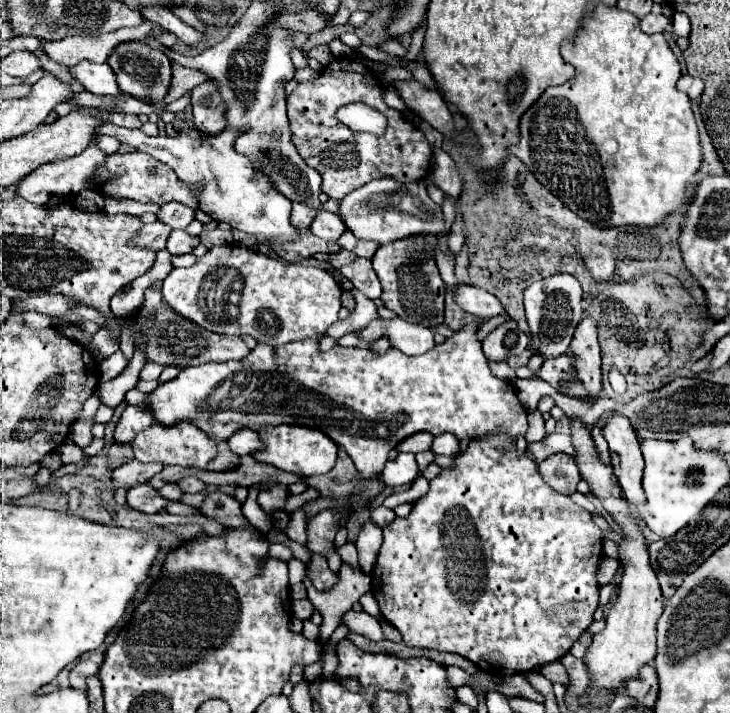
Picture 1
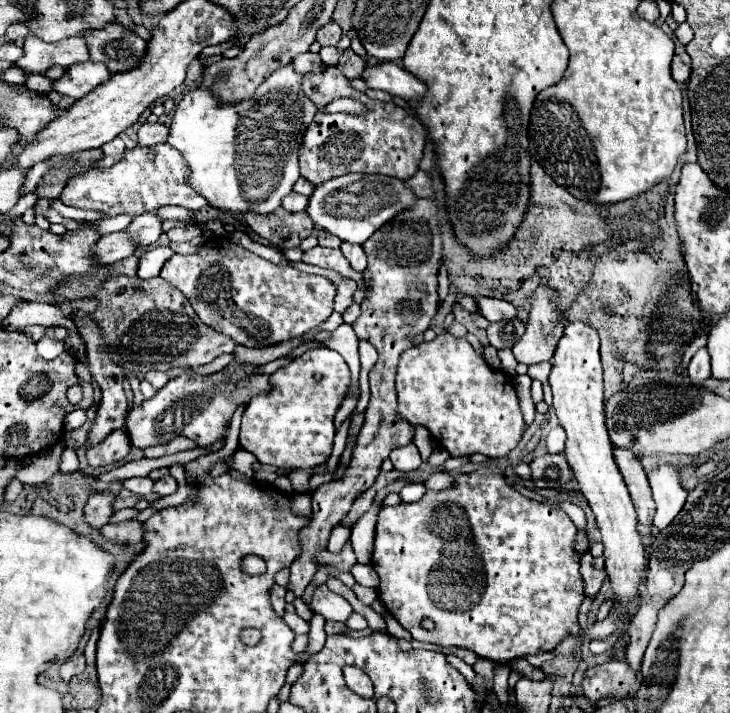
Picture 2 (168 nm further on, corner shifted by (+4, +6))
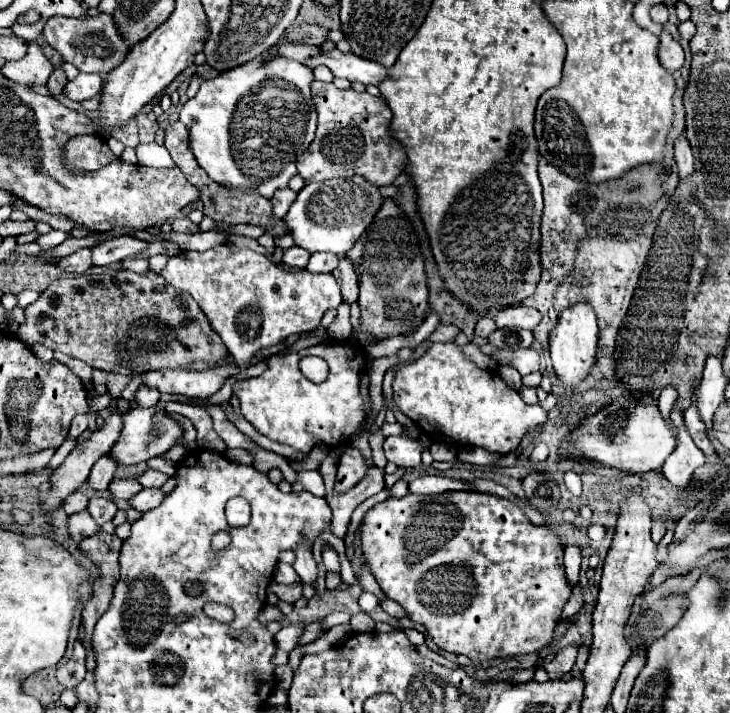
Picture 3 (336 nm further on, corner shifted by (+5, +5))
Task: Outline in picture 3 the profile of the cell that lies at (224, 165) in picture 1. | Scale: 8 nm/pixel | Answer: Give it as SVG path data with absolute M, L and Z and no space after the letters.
M258 59L246 63L246 65L240 65L236 69L230 69L228 73L220 73L216 75L214 79L208 79L200 85L198 93L188 99L180 111L180 121L184 123L184 127L188 129L188 135L190 135L190 149L198 161L198 165L208 173L208 177L224 187L234 187L234 189L244 189L244 191L256 191L260 197L264 199L272 199L274 193L278 189L284 189L288 187L288 181L292 179L292 175L296 175L296 157L300 153L304 153L308 149L308 145L312 143L314 139L314 131L316 131L316 111L314 111L314 105L312 105L312 97L310 97L310 83L314 81L314 75L312 75L312 69L308 69L306 65L302 63L296 63L292 59L274 59L274 61L268 61L268 63L260 63Z

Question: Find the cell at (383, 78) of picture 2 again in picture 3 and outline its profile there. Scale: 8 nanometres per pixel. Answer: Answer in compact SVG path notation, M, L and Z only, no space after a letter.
M334 49L332 53L320 53L320 57L310 59L306 63L310 69L318 67L318 65L326 65L334 77L344 77L348 81L358 81L364 85L380 85L380 81L388 79L388 71L384 65L376 63L376 61L368 61L362 59L354 53L340 53L338 49Z

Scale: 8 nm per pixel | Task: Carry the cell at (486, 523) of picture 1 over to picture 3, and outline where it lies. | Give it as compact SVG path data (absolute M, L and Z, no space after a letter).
M448 491L448 493L440 493L436 497L420 497L420 495L408 493L406 497L400 497L400 499L386 499L386 501L374 505L364 515L360 539L362 539L362 555L366 557L366 561L372 569L372 575L376 577L384 595L394 599L400 607L404 607L408 619L412 623L424 625L426 637L430 637L440 649L452 651L452 653L462 653L462 655L470 657L474 663L494 659L494 657L514 657L514 655L538 653L540 649L548 647L554 641L562 609L572 595L572 585L566 579L564 561L562 561L564 547L560 543L560 537L554 533L552 525L534 525L526 517L524 509L506 497L478 493L478 491Z

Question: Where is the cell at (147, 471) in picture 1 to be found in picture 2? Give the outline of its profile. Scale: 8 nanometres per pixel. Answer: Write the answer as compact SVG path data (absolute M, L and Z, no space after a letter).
M115 480L111 482L111 490L109 492L101 492L101 494L91 494L87 504L85 504L85 522L91 526L91 528L101 528L103 524L109 522L109 516L113 514L113 508L111 508L111 502L113 502L113 496L119 492L119 488L123 488L123 482L121 480Z

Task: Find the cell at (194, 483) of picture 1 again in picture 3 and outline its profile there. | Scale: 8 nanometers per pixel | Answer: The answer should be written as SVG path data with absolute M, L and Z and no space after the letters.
M152 487L152 489L142 489L138 495L134 495L130 499L130 505L144 513L144 511L150 511L150 509L158 507L162 503L162 499L164 499L162 489L160 487Z

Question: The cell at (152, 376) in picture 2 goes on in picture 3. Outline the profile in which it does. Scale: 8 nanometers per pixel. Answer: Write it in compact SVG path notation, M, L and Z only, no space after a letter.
M140 385L138 391L136 391L136 401L142 405L142 407L154 407L158 401L160 401L160 393L158 389L152 389L148 385Z

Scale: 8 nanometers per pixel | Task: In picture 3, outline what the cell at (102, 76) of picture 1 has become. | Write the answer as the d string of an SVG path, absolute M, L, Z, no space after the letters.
M80 73L76 79L68 81L68 85L64 87L64 95L72 101L84 101L84 99L92 99L100 93L102 89L102 75L88 75L88 73Z

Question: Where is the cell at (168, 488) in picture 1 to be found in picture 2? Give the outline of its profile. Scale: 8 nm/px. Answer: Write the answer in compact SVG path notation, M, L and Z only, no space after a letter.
M129 478L123 482L123 488L131 490L137 496L147 496L153 492L153 480L151 478Z

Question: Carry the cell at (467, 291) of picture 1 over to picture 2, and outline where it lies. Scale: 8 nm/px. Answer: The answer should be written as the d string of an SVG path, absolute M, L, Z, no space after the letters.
M481 298L481 300L477 300L477 304L479 304L479 314L483 314L489 322L501 322L501 320L517 318L517 308L505 300Z

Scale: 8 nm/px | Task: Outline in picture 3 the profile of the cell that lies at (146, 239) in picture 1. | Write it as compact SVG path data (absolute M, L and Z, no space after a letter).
M90 247L78 249L76 253L64 257L58 263L58 267L64 271L72 271L72 273L86 273L92 267L92 249Z

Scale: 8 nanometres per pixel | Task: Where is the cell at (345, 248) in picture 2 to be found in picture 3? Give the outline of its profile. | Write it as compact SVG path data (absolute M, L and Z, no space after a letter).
M348 257L340 259L340 265L332 271L338 285L342 287L344 303L352 303L358 299L358 275L354 271L354 265L348 261Z

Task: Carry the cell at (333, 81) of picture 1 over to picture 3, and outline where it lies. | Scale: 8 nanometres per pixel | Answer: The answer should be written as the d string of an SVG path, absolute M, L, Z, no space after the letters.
M312 83L312 101L318 113L318 129L316 137L310 143L310 147L296 159L298 173L304 177L304 181L326 181L334 177L352 177L362 175L374 185L392 185L394 179L406 169L406 147L396 141L390 133L392 123L392 111L382 97L372 97L370 93L356 93L354 89L342 91L334 83Z

